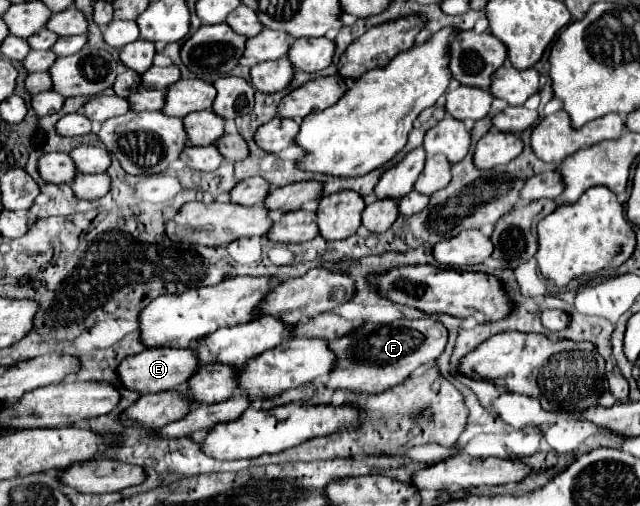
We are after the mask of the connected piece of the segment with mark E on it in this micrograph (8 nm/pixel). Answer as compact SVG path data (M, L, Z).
M146 349L138 355L130 355L122 359L116 373L120 377L122 387L136 391L138 395L144 393L160 393L176 389L178 385L186 383L192 377L192 371L196 371L196 359L192 359L192 349Z

